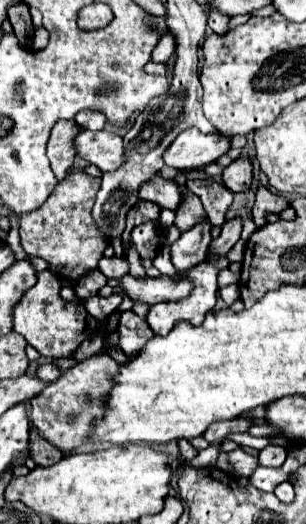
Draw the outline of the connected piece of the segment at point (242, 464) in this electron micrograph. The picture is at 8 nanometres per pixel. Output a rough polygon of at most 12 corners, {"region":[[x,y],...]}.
{"region":[[240,447],[230,451],[230,463],[236,473],[250,477],[258,467],[258,459]]}

